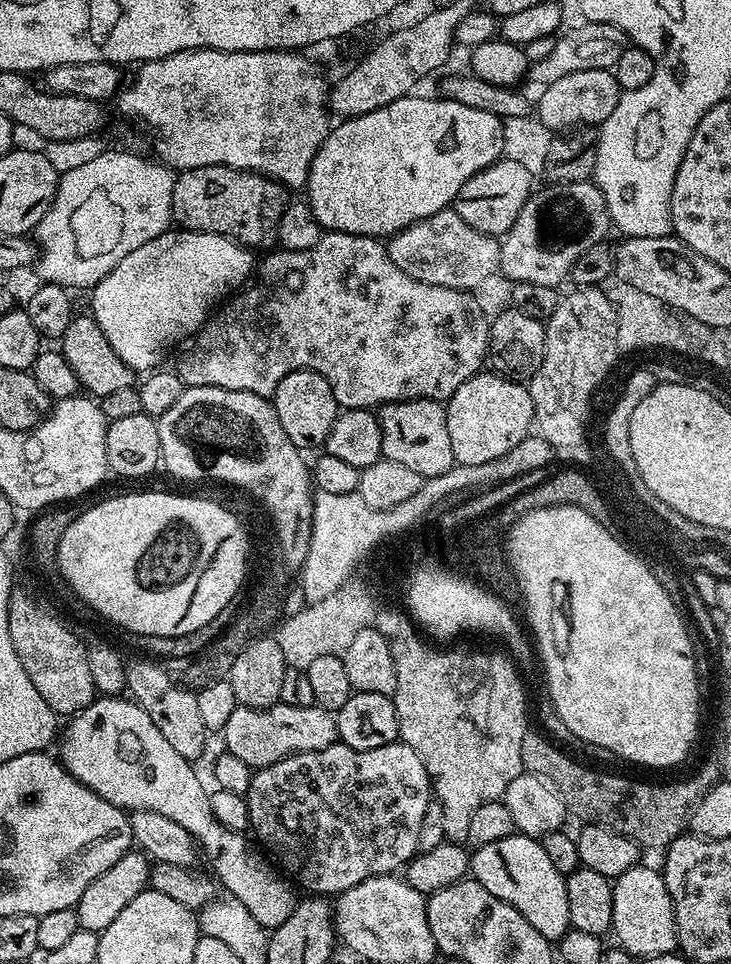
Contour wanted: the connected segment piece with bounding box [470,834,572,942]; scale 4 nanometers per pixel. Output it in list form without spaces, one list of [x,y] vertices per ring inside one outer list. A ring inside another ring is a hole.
[[[513,834],[502,838],[502,842],[490,842],[490,846],[475,849],[470,856],[470,876],[490,890],[494,898],[502,898],[502,902],[514,906],[514,910],[518,910],[518,914],[549,942],[558,942],[571,928],[566,878],[554,870],[537,837]]]

